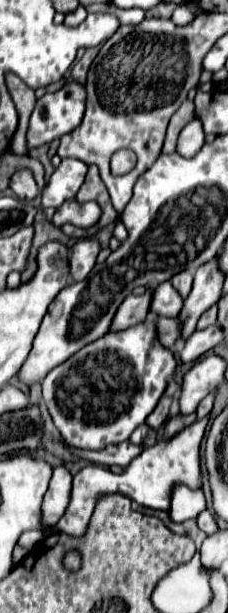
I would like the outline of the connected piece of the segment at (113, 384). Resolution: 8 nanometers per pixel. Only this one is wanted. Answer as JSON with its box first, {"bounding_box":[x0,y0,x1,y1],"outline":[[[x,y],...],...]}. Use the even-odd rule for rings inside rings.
{"bounding_box":[43,321,175,451],"outline":[[[143,321],[127,331],[103,335],[101,339],[93,341],[91,345],[75,353],[75,357],[69,357],[63,365],[57,365],[43,379],[43,399],[67,447],[101,451],[109,445],[119,445],[121,441],[127,441],[129,435],[141,423],[145,423],[147,415],[155,409],[157,401],[161,399],[167,387],[167,379],[173,375],[173,371],[175,371],[173,353],[159,345],[153,321]]]}

